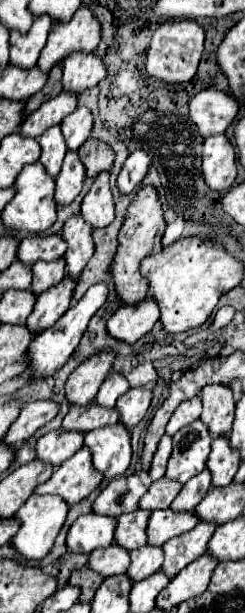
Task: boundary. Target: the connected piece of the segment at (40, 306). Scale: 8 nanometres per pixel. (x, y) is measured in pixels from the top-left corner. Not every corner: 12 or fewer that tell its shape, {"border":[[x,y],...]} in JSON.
{"border":[[64,278],[36,298],[26,320],[32,334],[44,332],[70,308],[76,282]]}

